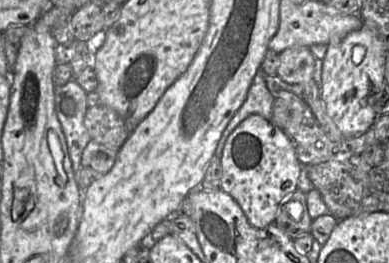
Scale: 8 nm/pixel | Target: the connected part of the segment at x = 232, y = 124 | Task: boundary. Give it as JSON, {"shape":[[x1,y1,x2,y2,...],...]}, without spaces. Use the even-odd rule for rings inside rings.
{"shape":[[259,68,248,90,244,103,234,114,224,132,222,133,222,136,214,152,216,157,221,156,227,138,248,116,252,114,258,114,271,122,273,102,275,98,266,86,265,75,266,74]]}

